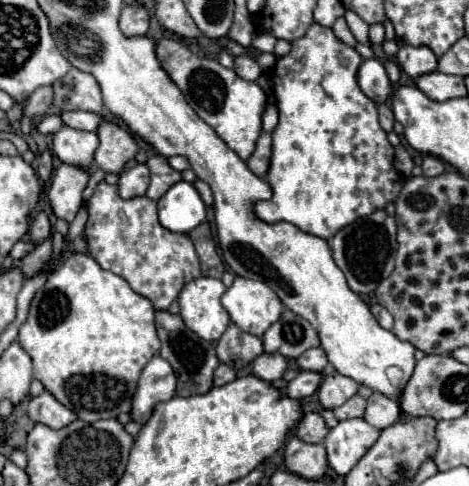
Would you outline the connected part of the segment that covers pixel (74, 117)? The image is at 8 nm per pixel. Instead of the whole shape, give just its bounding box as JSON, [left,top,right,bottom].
[61,112,101,132]

